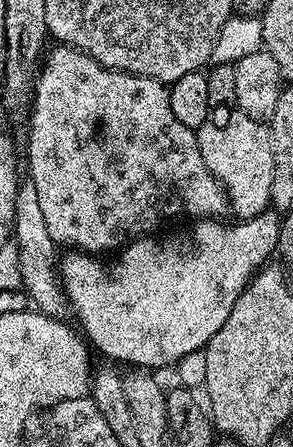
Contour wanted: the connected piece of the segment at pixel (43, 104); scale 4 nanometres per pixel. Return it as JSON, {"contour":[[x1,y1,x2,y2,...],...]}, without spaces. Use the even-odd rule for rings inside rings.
{"contour":[[55,46,50,52,51,49,46,53,38,69,33,99,30,101,32,104,31,125,27,128,27,168,31,171,30,187,37,190,37,202,41,202,45,230,49,230,49,238,53,238,56,246,68,244,68,249,88,254,111,254,130,244,132,240,158,233,159,224,173,219,174,216,223,218,228,215,227,192,218,178,205,166,205,158,201,158,201,146,197,146,195,137,196,129,184,126,173,115,173,110,169,106,168,85,148,76,135,76,132,72,121,72,117,68,101,66,101,62,97,62,89,54,80,52,78,48]]}

